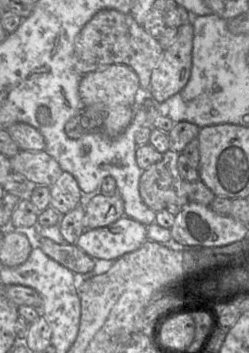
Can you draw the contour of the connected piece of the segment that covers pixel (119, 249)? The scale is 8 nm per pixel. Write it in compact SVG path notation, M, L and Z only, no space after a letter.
M124 215L107 227L86 229L75 244L95 261L116 261L147 240L147 226Z

